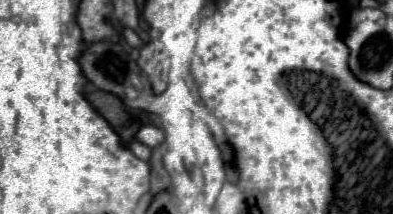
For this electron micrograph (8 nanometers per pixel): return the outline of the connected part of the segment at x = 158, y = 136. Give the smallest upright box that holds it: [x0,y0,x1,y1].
[134,126,164,148]

